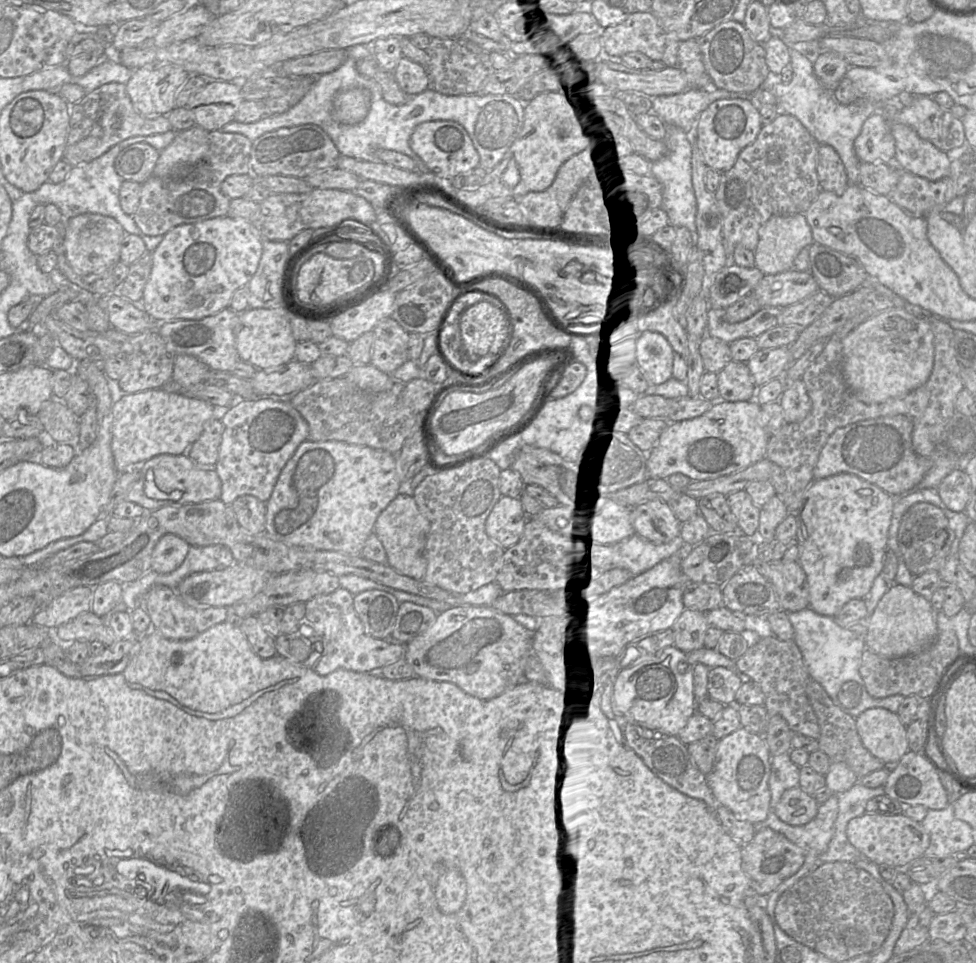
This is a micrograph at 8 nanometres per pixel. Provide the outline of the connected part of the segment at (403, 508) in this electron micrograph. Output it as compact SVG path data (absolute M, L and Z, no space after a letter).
M398 494L377 517L373 532L386 551L390 567L402 575L423 580L427 568L425 545L429 531L430 522L419 510L413 496Z

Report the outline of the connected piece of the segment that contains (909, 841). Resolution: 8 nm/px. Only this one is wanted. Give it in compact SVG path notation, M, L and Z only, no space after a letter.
M865 812L848 822L846 835L849 842L869 860L877 865L888 865L897 869L904 869L909 863L922 857L930 840L922 824L904 814Z

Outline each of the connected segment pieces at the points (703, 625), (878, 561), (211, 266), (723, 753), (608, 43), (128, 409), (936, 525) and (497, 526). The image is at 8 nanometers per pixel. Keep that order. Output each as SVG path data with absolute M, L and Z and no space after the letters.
M685 609L673 624L673 646L688 654L705 648L704 638L709 628L706 613Z
M839 473L814 480L807 488L800 508L795 512L796 539L799 544L799 564L806 574L809 587L809 608L817 614L834 617L850 600L866 598L884 566L888 530L896 498L898 497L893 497L875 484L851 473Z
M224 216L184 224L167 232L153 251L153 265L141 301L155 323L201 320L230 307L234 292L247 286L256 273L263 252L257 225Z
M740 727L731 734L718 740L713 768L706 780L719 805L728 808L734 815L752 824L764 821L770 812L771 793L768 780L771 771L771 754L763 735Z
M651 11L633 12L622 23L601 29L600 37L603 58L619 60L624 54L639 52L653 61L664 63L666 67L677 66L680 41L659 25Z
M163 388L125 394L112 406L112 452L118 473L138 467L160 454L187 453L206 424L225 409Z
M926 502L911 506L903 515L898 530L900 550L908 570L914 576L928 571L939 572L949 556L954 538L955 533L950 528L944 512L937 506Z
M501 496L486 519L485 532L500 547L508 549L519 542L527 519L520 498Z

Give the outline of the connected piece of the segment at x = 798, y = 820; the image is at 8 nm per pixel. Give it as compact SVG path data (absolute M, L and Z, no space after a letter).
M797 786L784 791L773 811L783 822L792 826L801 826L817 815L818 807L819 804L814 796Z

